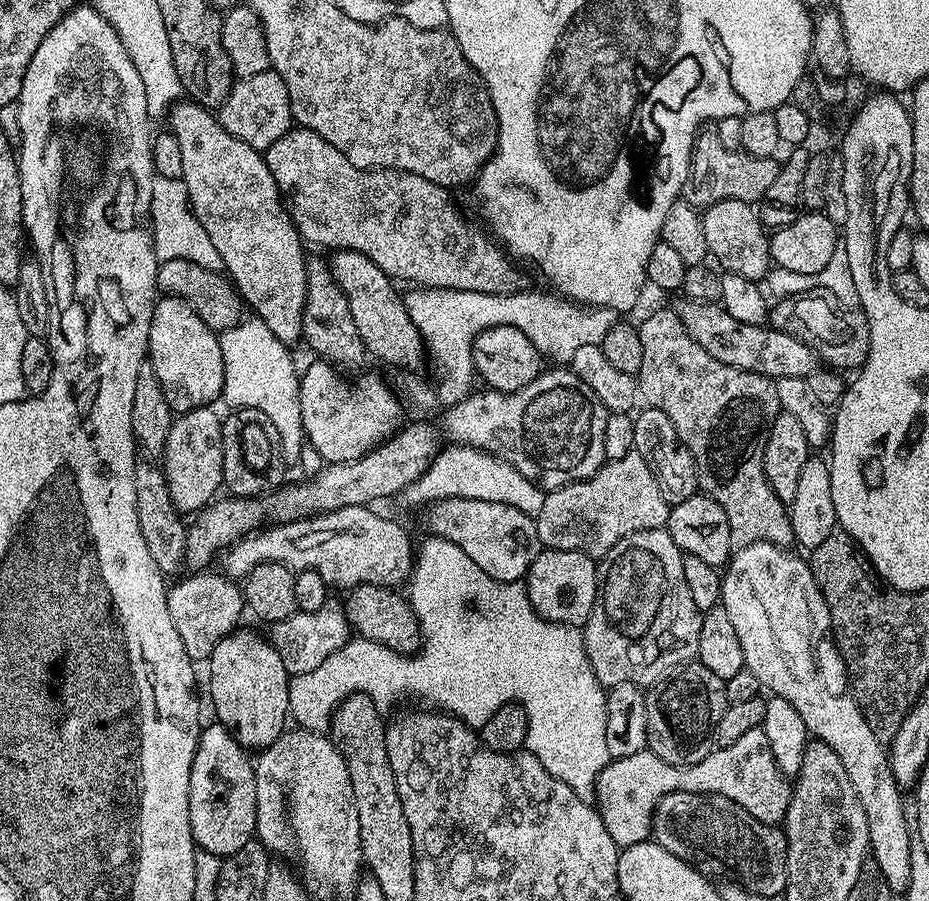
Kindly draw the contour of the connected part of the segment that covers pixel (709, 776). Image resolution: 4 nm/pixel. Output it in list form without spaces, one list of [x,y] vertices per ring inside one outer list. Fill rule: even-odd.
[[[759,727],[749,730],[731,746],[713,747],[712,752],[697,764],[671,764],[647,750],[626,758],[611,759],[596,779],[594,804],[610,838],[617,848],[622,849],[651,837],[656,803],[671,792],[730,798],[730,802],[742,806],[742,810],[758,818],[758,822],[776,826],[788,812],[792,789],[789,777],[783,776],[774,762],[774,754],[770,750],[770,742],[766,742],[763,727]]]

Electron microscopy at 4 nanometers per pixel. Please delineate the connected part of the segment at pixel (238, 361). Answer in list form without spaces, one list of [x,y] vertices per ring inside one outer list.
[[[255,318],[241,319],[230,330],[219,333],[219,338],[224,363],[223,403],[228,403],[227,407],[232,410],[248,408],[263,419],[265,416],[269,421],[264,420],[270,425],[282,450],[285,465],[299,465],[300,446],[305,434],[300,417],[298,368],[296,372],[292,365],[289,345],[274,338],[270,326]]]

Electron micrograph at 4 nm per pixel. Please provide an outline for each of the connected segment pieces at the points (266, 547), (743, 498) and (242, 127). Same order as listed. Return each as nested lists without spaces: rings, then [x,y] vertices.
[[[346,506],[342,510],[326,512],[322,516],[310,516],[307,520],[291,520],[285,524],[273,522],[255,532],[249,532],[231,548],[225,548],[218,560],[219,571],[232,580],[240,582],[259,564],[281,564],[291,568],[295,573],[314,570],[322,576],[332,590],[336,588],[351,590],[363,584],[395,589],[403,585],[412,575],[414,567],[412,540],[408,537],[407,530],[398,521],[391,520],[388,516],[379,516],[372,511],[376,510],[368,506]]]
[[[671,307],[660,308],[657,312],[650,313],[644,321],[639,321],[638,327],[640,329],[640,337],[642,338],[642,370],[638,377],[639,395],[643,399],[645,396],[648,399],[645,401],[651,407],[662,410],[662,414],[666,414],[666,418],[670,418],[670,422],[674,422],[674,430],[678,430],[678,438],[682,438],[682,442],[688,447],[690,454],[694,458],[696,483],[699,491],[703,495],[714,498],[714,502],[718,502],[718,506],[722,506],[722,510],[726,510],[726,522],[730,524],[730,542],[733,549],[739,550],[751,544],[776,544],[779,548],[788,548],[793,543],[792,518],[789,509],[778,498],[778,494],[774,494],[774,490],[770,490],[770,482],[766,478],[764,467],[762,466],[768,432],[772,428],[774,418],[782,411],[778,402],[776,381],[771,380],[769,376],[738,370],[734,366],[726,366],[726,362],[718,362],[718,358],[710,358],[710,354],[706,354],[706,350],[702,350],[702,346],[698,346],[698,342],[694,342],[694,338],[690,338],[690,334],[685,332],[684,323],[680,321],[679,314]]]
[[[269,68],[253,78],[237,81],[227,96],[226,102],[218,109],[220,125],[234,137],[261,152],[289,131],[293,125],[289,92],[276,71]]]

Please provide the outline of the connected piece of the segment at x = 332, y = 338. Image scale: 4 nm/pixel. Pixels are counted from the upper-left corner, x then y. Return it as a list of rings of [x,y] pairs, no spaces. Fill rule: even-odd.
[[[327,259],[308,260],[307,302],[304,304],[303,343],[308,343],[317,352],[321,361],[327,362],[337,369],[356,368],[366,360],[364,343],[358,334],[358,326],[354,326],[354,318],[350,314],[350,306],[345,295],[334,282],[332,270]]]

